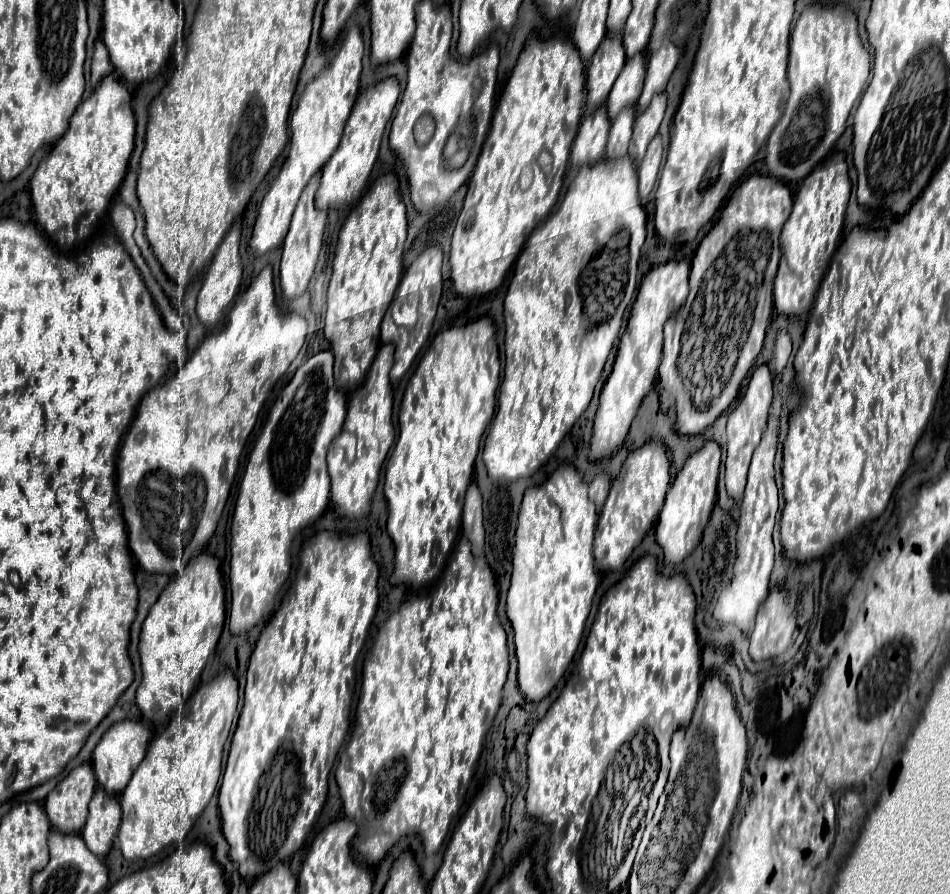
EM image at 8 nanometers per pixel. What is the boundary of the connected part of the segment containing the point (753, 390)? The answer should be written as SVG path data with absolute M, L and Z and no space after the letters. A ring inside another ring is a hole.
M761 364L751 380L749 386L745 388L745 392L741 394L739 404L733 408L729 422L727 422L727 460L725 460L725 484L727 484L727 494L735 500L741 502L743 500L743 490L747 484L747 470L749 470L749 462L751 456L755 452L755 448L761 442L761 436L765 432L765 424L767 424L767 416L769 416L769 408L773 402L773 374L769 370L767 364Z

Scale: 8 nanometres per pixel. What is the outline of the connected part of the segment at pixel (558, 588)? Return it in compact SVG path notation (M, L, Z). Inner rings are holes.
M561 464L547 482L525 492L515 534L513 576L507 594L507 616L515 630L515 648L519 660L517 684L525 698L531 702L543 700L555 688L581 644L585 622L591 612L593 596L599 584L593 560L595 528L595 504L589 500L587 482L581 478L577 468Z

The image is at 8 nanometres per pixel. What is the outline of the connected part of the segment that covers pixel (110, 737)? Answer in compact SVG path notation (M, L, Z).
M123 720L113 724L103 738L99 740L95 752L93 752L93 770L97 776L97 786L101 790L105 790L107 794L119 796L121 790L125 790L125 784L129 784L135 768L141 764L141 760L145 758L147 746L149 746L149 738L151 732L147 730L147 726L141 720Z

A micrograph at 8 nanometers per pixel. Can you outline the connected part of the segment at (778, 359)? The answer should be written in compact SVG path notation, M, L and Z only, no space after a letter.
M781 330L777 336L777 344L775 344L775 368L777 370L783 370L789 354L791 354L791 338L787 336L787 332Z

